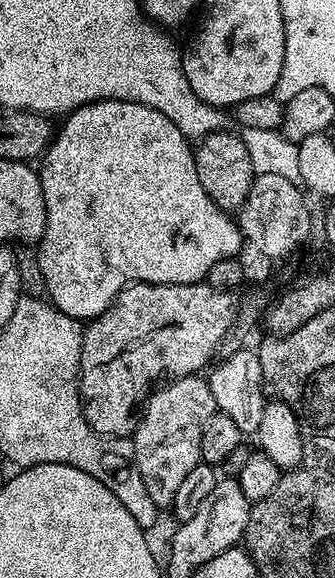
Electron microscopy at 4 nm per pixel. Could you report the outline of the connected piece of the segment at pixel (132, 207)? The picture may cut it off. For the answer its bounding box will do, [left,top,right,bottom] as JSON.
[37,101,245,323]

